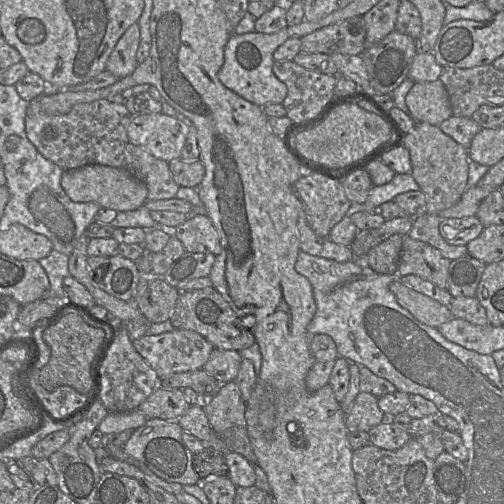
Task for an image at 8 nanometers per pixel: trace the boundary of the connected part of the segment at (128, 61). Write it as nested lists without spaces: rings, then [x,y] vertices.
[[[134,23],[116,44],[108,59],[106,71],[116,76],[118,80],[131,75],[139,64],[137,51],[140,42],[140,27],[138,23]]]

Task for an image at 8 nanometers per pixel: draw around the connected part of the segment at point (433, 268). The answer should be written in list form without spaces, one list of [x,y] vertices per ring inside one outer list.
[[[404,236],[397,274],[417,275],[441,289],[447,289],[451,260],[432,245]]]

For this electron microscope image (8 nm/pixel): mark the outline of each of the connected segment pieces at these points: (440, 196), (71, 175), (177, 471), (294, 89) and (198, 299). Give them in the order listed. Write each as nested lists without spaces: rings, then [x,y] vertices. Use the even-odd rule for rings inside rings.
[[[417,122],[407,133],[405,147],[410,153],[412,175],[426,196],[426,213],[440,216],[443,210],[454,206],[460,200],[469,186],[468,150],[444,133],[439,126],[427,122]]]
[[[99,164],[64,171],[61,186],[67,196],[74,202],[96,202],[102,208],[117,212],[136,210],[145,205],[148,200],[147,186],[124,169]]]
[[[148,419],[143,426],[133,431],[131,437],[124,444],[123,450],[167,482],[181,485],[198,484],[200,478],[192,465],[193,454],[182,440],[182,431],[177,421]]]
[[[274,61],[273,72],[287,86],[288,94],[283,106],[292,124],[303,124],[313,119],[336,95],[334,88],[338,77],[308,70],[295,61]]]
[[[214,287],[180,292],[169,321],[175,329],[191,330],[205,338],[215,349],[242,351],[256,343],[224,297]]]

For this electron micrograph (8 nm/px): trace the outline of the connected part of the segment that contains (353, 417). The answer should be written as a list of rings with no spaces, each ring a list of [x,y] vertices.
[[[360,391],[346,416],[346,428],[349,433],[369,432],[386,419],[387,417],[378,406],[378,398]]]

